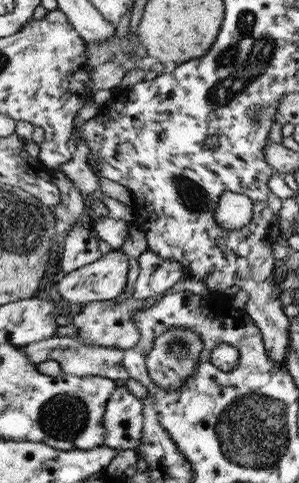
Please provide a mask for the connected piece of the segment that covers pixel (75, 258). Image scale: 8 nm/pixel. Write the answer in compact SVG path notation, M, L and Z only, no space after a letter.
M76 223L71 225L64 238L63 257L59 263L61 271L65 274L88 266L102 256L97 248L99 238L95 233L77 226Z

